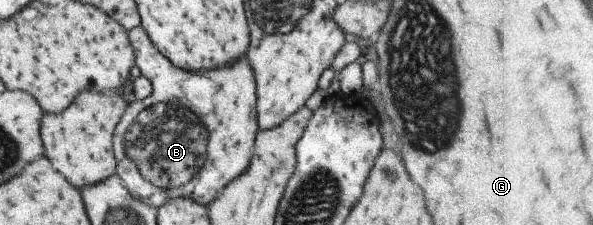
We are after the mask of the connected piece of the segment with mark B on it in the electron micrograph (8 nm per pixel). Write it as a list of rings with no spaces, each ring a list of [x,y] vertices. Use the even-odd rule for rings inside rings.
[[[140,26],[132,28],[127,33],[129,44],[132,46],[134,52],[134,65],[140,70],[140,75],[149,80],[152,89],[149,96],[146,96],[143,100],[129,103],[125,107],[122,117],[114,128],[112,149],[116,160],[115,173],[119,175],[123,186],[133,199],[140,200],[155,208],[159,208],[167,199],[179,197],[187,197],[199,204],[207,206],[207,204],[218,195],[218,192],[223,190],[223,187],[225,187],[227,183],[230,183],[233,179],[237,179],[237,176],[242,174],[243,170],[247,168],[252,150],[254,149],[254,138],[259,130],[255,118],[256,86],[253,80],[252,68],[247,64],[247,58],[243,56],[243,60],[235,59],[233,63],[227,63],[222,67],[215,67],[211,70],[197,72],[184,71],[174,67],[173,64],[155,48],[155,45],[149,40],[147,33]]]

